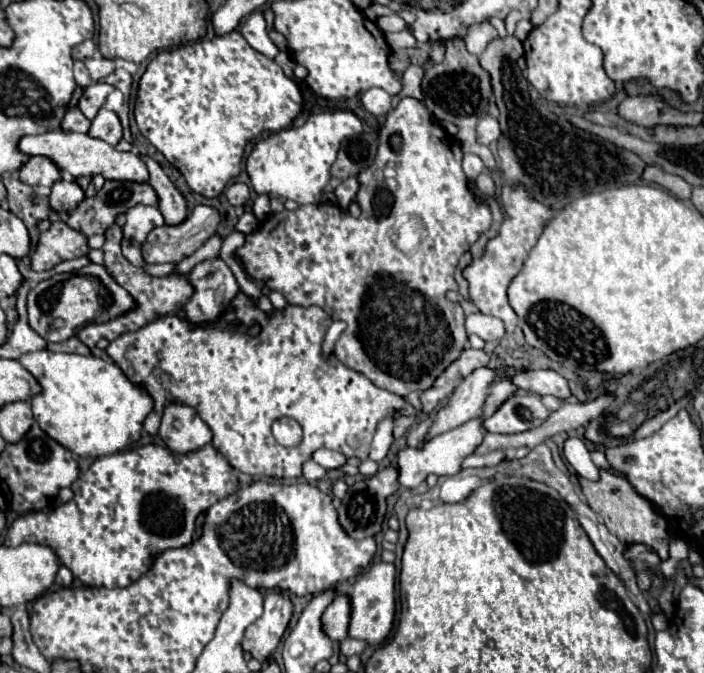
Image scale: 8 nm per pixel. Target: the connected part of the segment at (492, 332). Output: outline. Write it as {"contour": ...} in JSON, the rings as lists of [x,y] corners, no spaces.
{"contour":[[[472,313],[466,317],[466,331],[476,333],[484,341],[498,341],[504,337],[504,323],[492,315]]]}

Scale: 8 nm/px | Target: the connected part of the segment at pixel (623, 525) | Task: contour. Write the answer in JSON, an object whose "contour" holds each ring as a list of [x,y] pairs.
{"contour":[[[600,469],[600,479],[598,481],[588,481],[584,477],[578,477],[582,493],[588,501],[588,505],[602,515],[604,525],[612,535],[616,535],[622,543],[646,543],[660,553],[662,559],[668,557],[668,543],[670,543],[670,533],[668,525],[664,525],[664,517],[656,517],[656,509],[652,509],[652,503],[646,501],[644,497],[636,495],[634,489],[628,485],[626,479],[608,473],[606,469]]]}

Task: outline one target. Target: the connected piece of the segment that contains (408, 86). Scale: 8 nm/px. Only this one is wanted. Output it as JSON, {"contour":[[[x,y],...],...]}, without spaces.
{"contour":[[[410,65],[404,73],[402,73],[402,91],[398,95],[392,97],[394,103],[398,103],[402,97],[416,97],[422,99],[422,91],[420,91],[420,81],[422,81],[422,67]]]}

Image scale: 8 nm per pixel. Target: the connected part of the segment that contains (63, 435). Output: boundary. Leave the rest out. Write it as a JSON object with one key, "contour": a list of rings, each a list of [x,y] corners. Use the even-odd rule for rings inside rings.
{"contour":[[[48,349],[26,353],[20,359],[20,365],[36,377],[42,391],[30,399],[34,419],[40,429],[66,447],[70,453],[78,457],[102,457],[110,453],[118,453],[126,449],[130,443],[136,443],[142,435],[142,423],[146,415],[152,411],[152,399],[144,393],[144,387],[138,387],[126,379],[122,369],[112,363],[98,359],[94,355],[74,355],[74,353],[52,353]]]}

